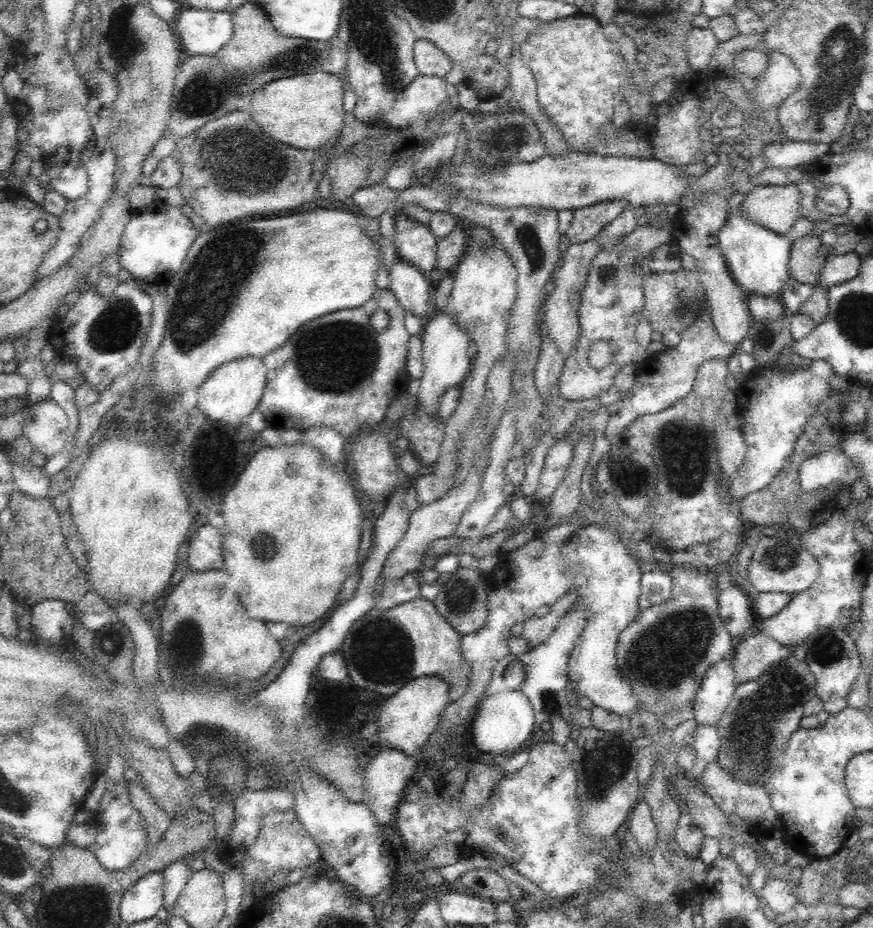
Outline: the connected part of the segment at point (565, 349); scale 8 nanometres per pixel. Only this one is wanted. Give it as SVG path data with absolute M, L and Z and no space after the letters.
M590 240L579 244L568 246L564 258L562 258L562 266L556 274L554 291L550 295L543 297L546 309L542 325L548 327L549 338L557 345L559 352L568 358L574 350L578 342L580 334L578 311L581 303L581 293L587 282L587 275L591 268L591 262L603 250L599 245L598 240Z

